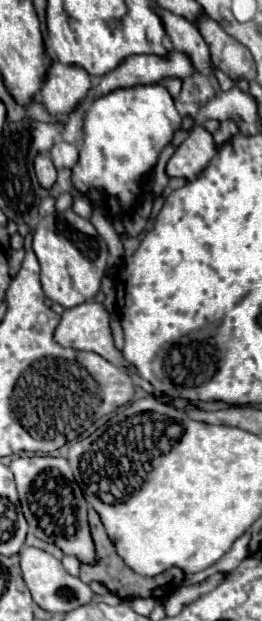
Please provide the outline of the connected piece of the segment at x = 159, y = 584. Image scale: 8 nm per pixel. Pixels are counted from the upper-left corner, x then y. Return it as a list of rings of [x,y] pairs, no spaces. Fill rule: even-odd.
[[[88,510],[88,524],[90,524],[90,532],[92,532],[92,540],[96,546],[96,560],[94,564],[80,564],[80,580],[90,584],[90,582],[100,582],[104,584],[114,596],[118,596],[120,600],[132,600],[132,598],[160,598],[160,596],[170,596],[174,590],[178,590],[182,586],[184,580],[184,572],[180,568],[170,568],[164,574],[158,574],[156,578],[148,578],[148,576],[140,576],[132,570],[128,570],[128,566],[124,566],[124,562],[120,560],[120,556],[116,554],[112,542],[108,540],[104,526],[96,514],[96,510]]]

